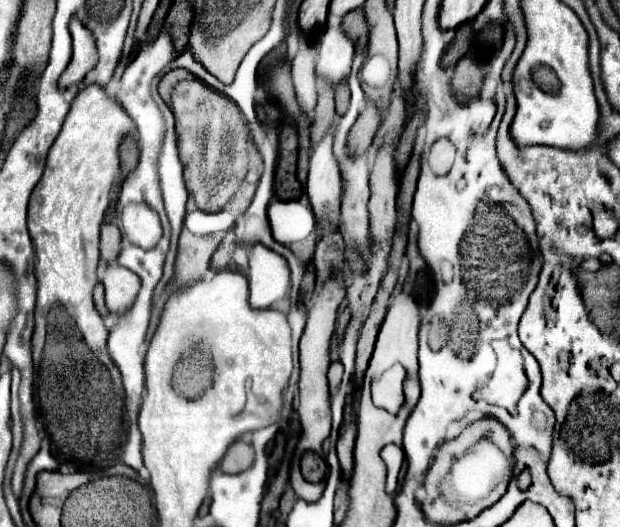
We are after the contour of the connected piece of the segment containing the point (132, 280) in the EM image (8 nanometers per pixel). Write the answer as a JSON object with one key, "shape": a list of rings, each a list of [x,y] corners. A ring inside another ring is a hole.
{"shape":[[[110,264],[106,268],[102,284],[106,288],[106,306],[108,306],[110,314],[118,314],[118,312],[124,312],[126,308],[130,308],[138,294],[138,288],[140,288],[138,276],[130,270],[122,268],[120,264]]]}

